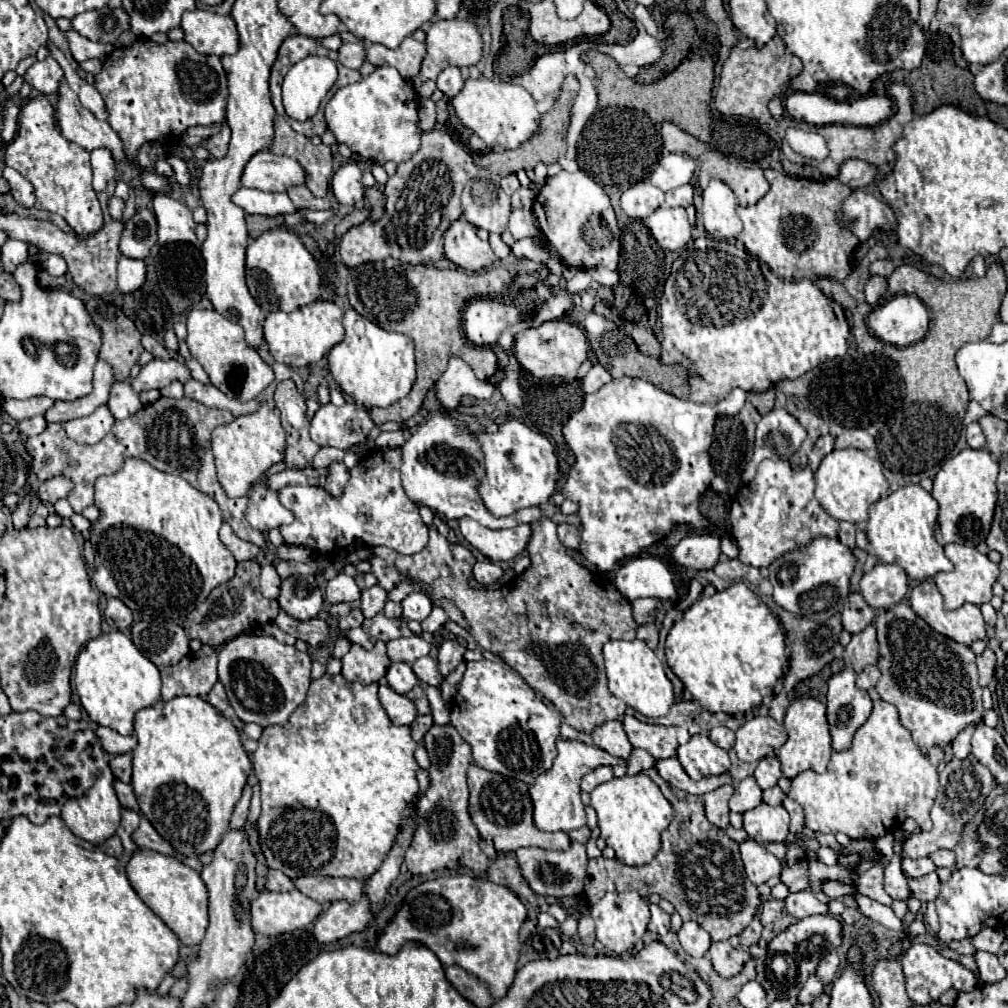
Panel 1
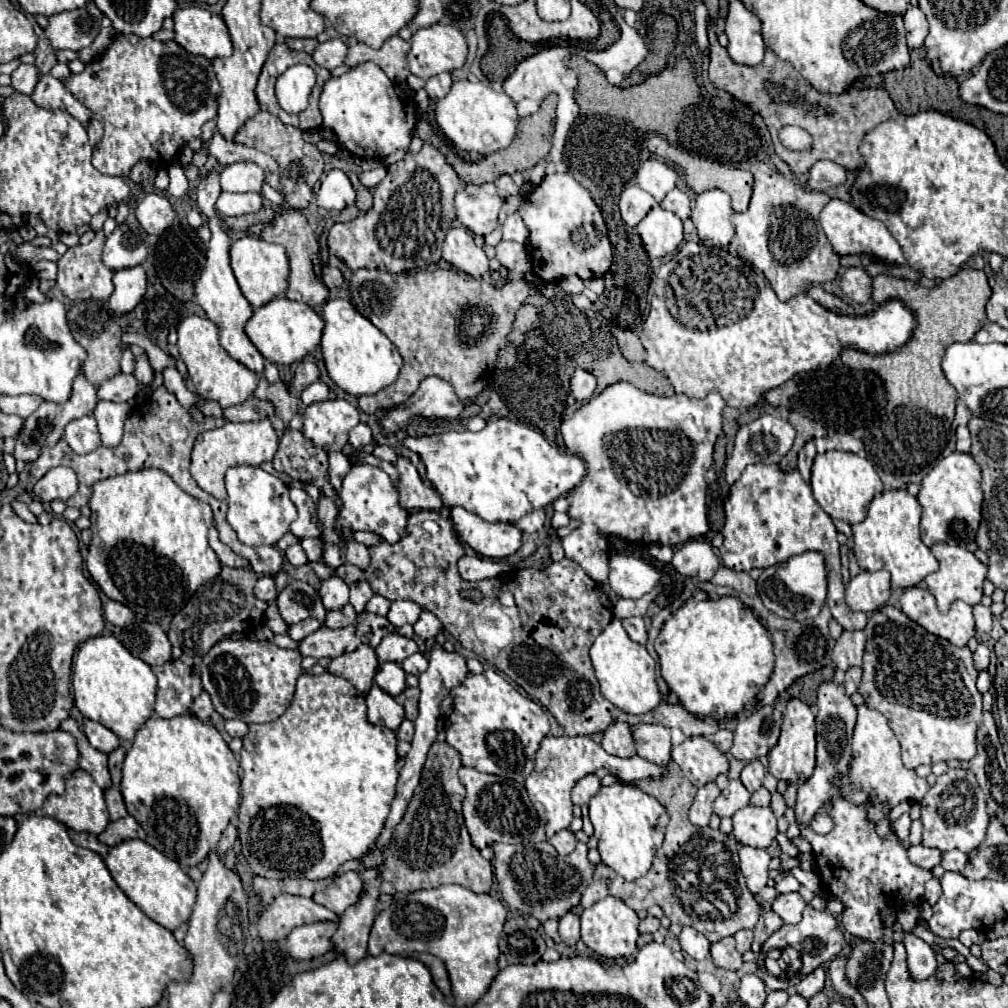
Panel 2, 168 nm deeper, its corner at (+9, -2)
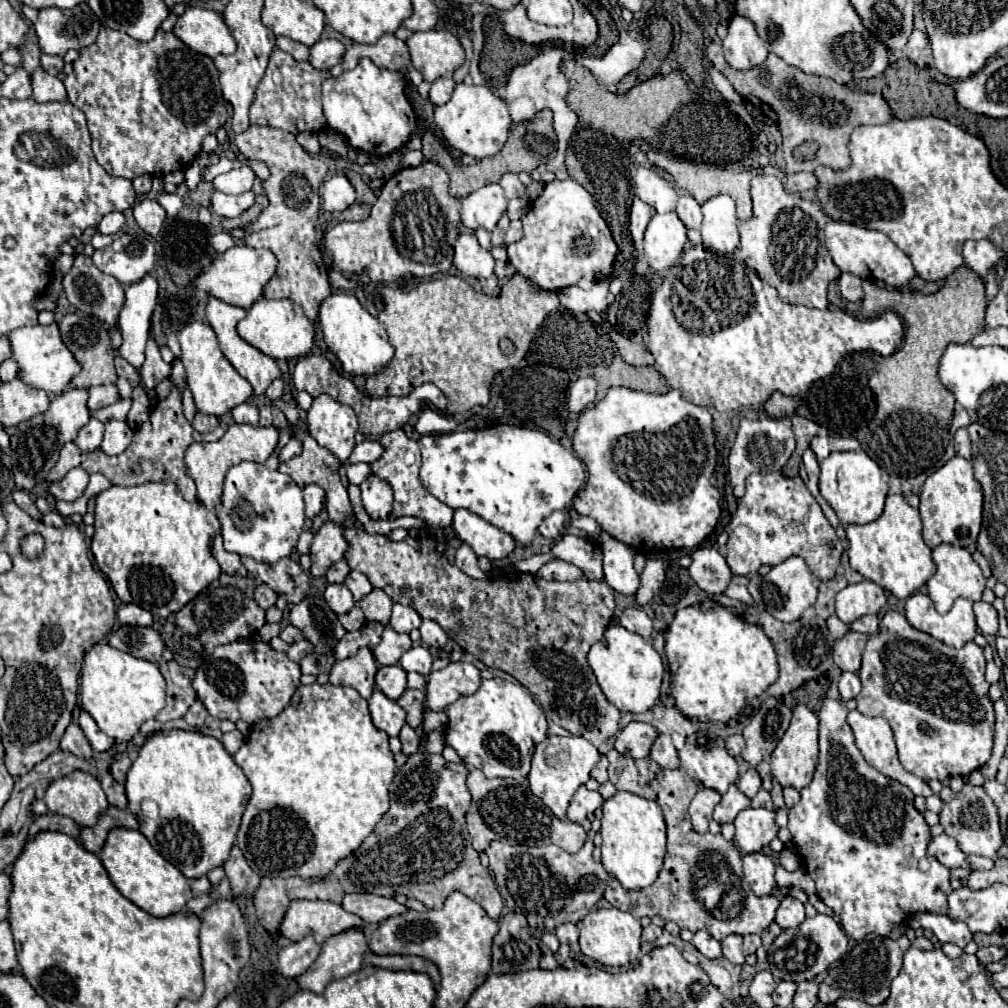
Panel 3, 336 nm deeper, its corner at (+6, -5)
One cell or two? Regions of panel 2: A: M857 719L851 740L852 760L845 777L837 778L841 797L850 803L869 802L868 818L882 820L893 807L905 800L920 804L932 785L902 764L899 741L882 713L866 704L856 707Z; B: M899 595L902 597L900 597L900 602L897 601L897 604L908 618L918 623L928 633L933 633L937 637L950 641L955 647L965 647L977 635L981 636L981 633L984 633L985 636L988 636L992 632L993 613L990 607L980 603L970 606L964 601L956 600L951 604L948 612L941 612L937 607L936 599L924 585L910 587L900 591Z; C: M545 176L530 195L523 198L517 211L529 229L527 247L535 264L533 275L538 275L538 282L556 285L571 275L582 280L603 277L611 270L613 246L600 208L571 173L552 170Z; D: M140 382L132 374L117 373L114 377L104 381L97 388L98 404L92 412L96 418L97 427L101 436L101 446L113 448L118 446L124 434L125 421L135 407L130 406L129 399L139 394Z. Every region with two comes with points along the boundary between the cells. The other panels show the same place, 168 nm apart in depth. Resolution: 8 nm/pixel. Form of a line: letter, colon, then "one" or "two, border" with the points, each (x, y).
A: one
B: two, border (973, 606), (974, 630), (977, 634)
C: one
D: two, border (99, 400), (113, 401), (126, 402)

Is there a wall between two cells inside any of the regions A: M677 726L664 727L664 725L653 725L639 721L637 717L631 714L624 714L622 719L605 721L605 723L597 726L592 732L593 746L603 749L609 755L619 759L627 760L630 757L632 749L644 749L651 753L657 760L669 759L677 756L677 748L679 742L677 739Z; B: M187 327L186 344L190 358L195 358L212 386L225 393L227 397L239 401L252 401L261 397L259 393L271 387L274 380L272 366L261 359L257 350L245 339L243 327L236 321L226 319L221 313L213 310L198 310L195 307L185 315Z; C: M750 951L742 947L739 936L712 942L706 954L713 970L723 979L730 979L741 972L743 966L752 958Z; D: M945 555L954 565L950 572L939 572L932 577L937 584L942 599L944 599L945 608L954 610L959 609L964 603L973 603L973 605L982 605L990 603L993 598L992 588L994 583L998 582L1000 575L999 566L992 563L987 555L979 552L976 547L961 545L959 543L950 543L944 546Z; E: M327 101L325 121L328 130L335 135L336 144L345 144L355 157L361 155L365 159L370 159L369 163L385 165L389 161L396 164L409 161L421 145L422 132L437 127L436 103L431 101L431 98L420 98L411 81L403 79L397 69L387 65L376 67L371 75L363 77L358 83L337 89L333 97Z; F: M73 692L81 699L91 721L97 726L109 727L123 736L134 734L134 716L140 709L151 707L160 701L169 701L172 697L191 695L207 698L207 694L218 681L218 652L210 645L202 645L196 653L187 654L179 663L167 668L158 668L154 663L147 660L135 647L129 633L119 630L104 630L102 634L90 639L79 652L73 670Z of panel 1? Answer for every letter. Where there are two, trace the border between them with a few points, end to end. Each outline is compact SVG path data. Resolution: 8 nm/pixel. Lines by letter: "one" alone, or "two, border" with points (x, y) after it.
A: two, border (621, 719), (620, 723), (626, 738), (634, 747)
B: one
C: one
D: one
E: two, border (420, 98), (417, 101), (417, 116), (418, 125), (422, 131)
F: two, border (160, 668), (161, 686), (159, 696), (161, 700)

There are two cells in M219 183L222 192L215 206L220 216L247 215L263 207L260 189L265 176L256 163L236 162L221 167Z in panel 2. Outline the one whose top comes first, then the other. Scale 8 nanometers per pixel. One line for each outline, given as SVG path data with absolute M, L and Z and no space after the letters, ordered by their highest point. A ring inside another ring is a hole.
M251 161L232 163L221 167L219 183L226 192L260 192L265 183L264 171Z
M222 191L216 200L217 213L220 216L247 215L260 211L263 207L260 192L231 193Z

